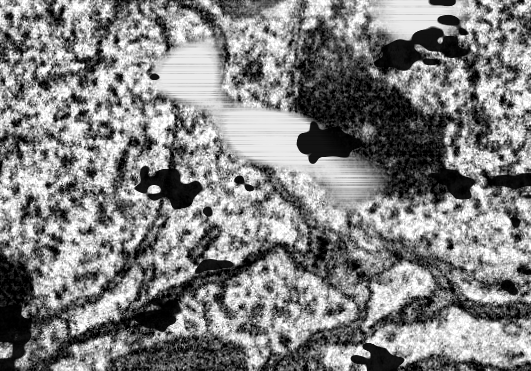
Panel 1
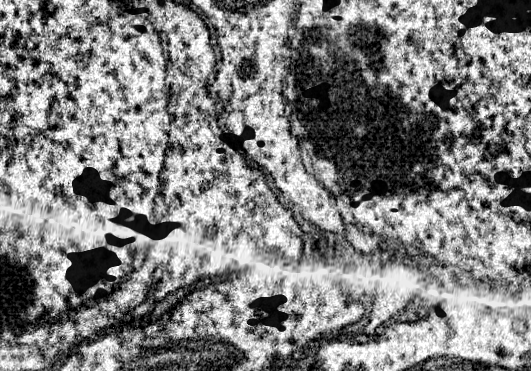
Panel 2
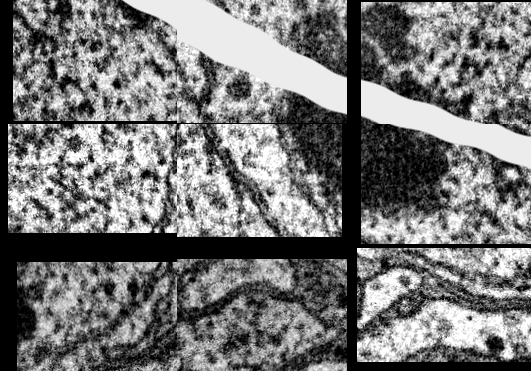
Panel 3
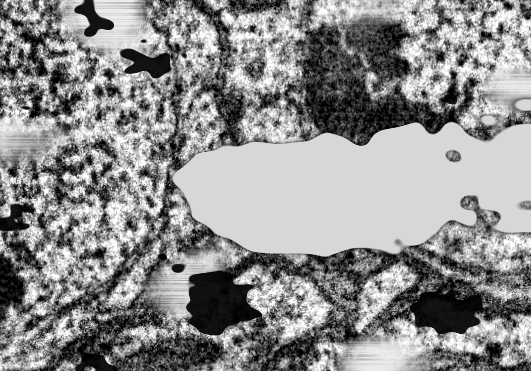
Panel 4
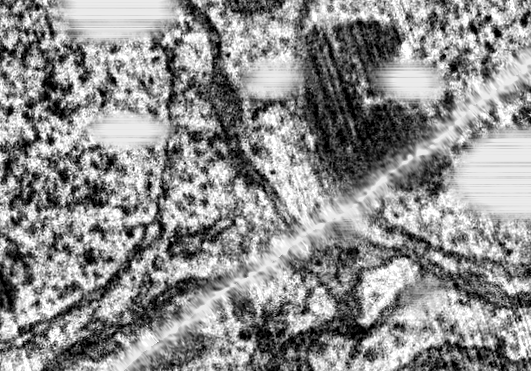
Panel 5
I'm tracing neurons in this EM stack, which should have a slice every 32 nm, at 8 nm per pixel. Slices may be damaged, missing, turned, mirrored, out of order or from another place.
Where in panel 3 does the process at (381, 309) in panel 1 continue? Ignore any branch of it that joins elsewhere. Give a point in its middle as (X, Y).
(382, 292)

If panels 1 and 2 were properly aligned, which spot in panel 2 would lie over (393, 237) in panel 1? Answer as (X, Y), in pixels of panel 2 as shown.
(386, 236)

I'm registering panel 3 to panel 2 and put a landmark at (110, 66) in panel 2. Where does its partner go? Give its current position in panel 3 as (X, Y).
(125, 77)

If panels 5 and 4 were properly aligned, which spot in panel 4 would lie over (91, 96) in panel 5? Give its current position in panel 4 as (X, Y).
(98, 90)

